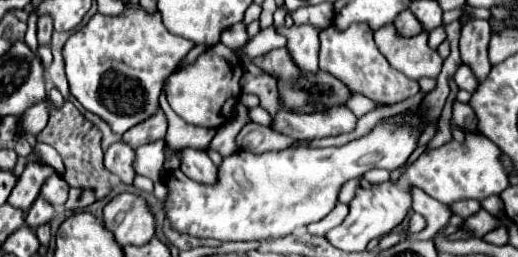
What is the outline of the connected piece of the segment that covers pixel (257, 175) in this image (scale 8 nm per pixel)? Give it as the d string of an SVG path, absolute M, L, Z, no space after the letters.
M423 109L411 111L403 117L403 125L389 125L389 123L379 123L375 125L367 137L349 141L343 147L308 148L289 147L283 151L267 151L261 155L247 153L247 151L237 151L229 157L223 159L219 167L219 183L215 185L201 185L193 179L189 179L183 171L173 171L167 177L167 187L169 187L169 197L165 203L173 203L171 209L167 209L167 219L171 219L173 227L179 233L187 233L193 237L211 237L217 241L261 241L261 239L271 239L271 237L285 237L293 233L297 227L305 227L313 221L323 219L329 211L333 211L337 203L339 189L345 181L361 177L369 169L403 169L409 155L417 149L417 141L421 137L423 125L427 123L427 115Z

